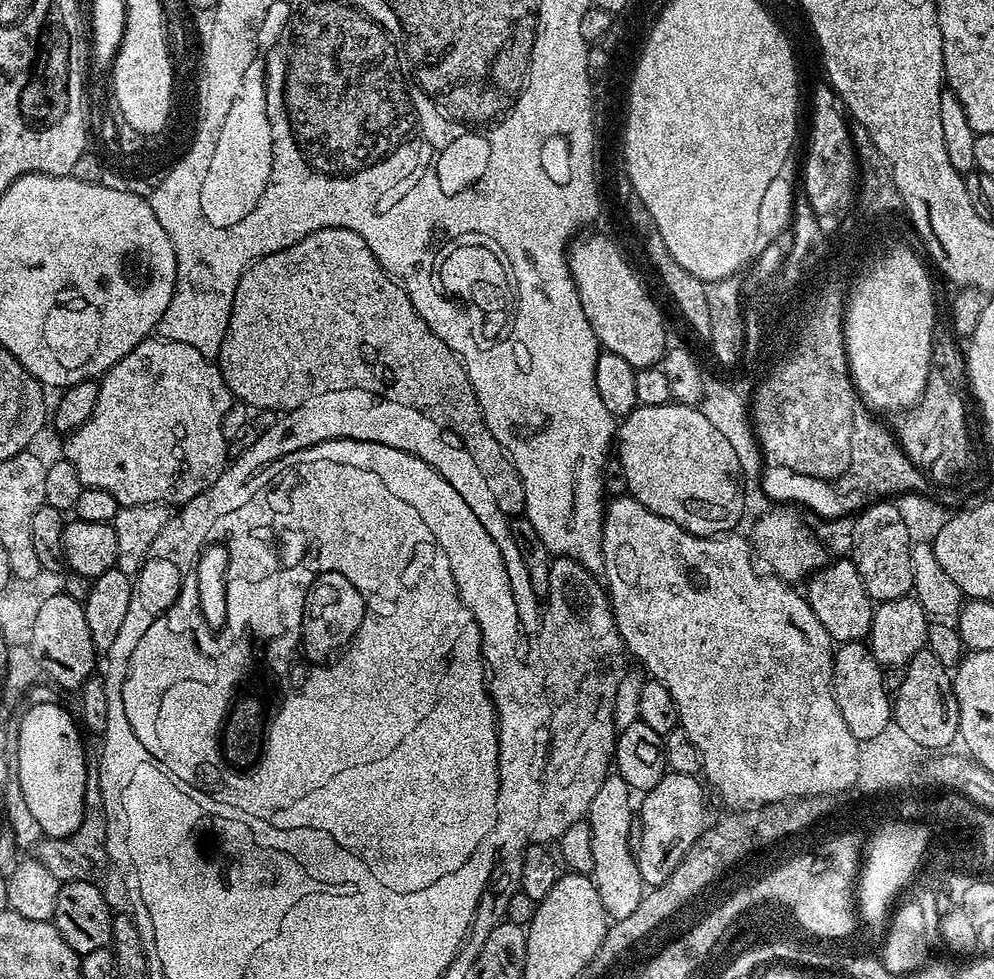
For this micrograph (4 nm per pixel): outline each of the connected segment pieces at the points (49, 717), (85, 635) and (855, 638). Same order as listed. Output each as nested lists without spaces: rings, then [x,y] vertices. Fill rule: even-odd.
[[[44,701],[41,704],[29,703],[25,707],[27,709],[23,709],[17,734],[19,789],[23,793],[31,814],[34,814],[35,821],[39,823],[43,835],[56,842],[67,841],[69,836],[80,831],[86,797],[90,792],[88,787],[90,761],[84,757],[84,740],[80,737],[82,728],[77,717],[73,713],[72,717],[61,704],[57,701]]]
[[[63,594],[54,598],[46,598],[46,602],[42,602],[42,606],[38,610],[38,618],[34,621],[34,634],[30,645],[33,658],[39,661],[39,667],[52,675],[51,683],[57,689],[72,688],[79,690],[84,683],[88,681],[89,676],[93,675],[98,659],[98,653],[94,642],[90,638],[90,626],[86,626],[86,614],[84,613],[84,605],[81,601],[70,598]]]
[[[851,559],[836,560],[833,564],[825,563],[808,577],[806,587],[806,599],[810,610],[814,610],[814,618],[822,622],[822,630],[830,634],[833,642],[842,645],[867,641],[872,625],[874,601],[864,588],[862,578]]]

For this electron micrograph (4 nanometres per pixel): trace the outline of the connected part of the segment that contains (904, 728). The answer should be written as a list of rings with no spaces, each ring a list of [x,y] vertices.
[[[927,647],[921,652],[914,654],[910,662],[902,669],[904,677],[900,680],[896,692],[894,688],[894,699],[892,700],[892,718],[895,727],[906,734],[911,741],[918,746],[928,747],[933,750],[948,750],[952,743],[957,743],[960,734],[960,715],[958,714],[958,702],[956,701],[956,691],[952,685],[953,673]]]

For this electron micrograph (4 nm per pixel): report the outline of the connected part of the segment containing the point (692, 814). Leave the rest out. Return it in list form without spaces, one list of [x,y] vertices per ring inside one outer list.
[[[668,770],[658,786],[643,793],[641,800],[644,801],[638,804],[642,846],[638,846],[634,859],[645,885],[655,886],[666,882],[705,832],[704,792],[705,785],[696,776]]]

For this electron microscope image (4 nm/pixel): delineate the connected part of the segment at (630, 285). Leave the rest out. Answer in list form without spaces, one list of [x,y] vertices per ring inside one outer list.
[[[588,235],[573,239],[568,250],[568,265],[580,295],[582,310],[594,334],[600,339],[601,349],[618,354],[618,358],[626,358],[626,362],[630,362],[630,366],[635,369],[659,365],[664,359],[669,341],[667,342],[668,332],[664,329],[664,316],[660,313],[655,298],[648,293],[648,288],[640,281],[639,274],[628,265],[627,258],[620,253],[619,246],[610,237]]]

